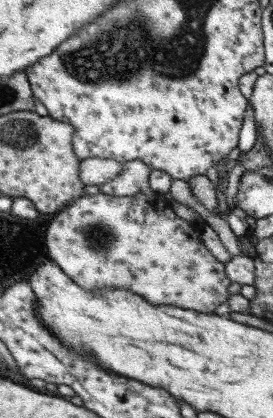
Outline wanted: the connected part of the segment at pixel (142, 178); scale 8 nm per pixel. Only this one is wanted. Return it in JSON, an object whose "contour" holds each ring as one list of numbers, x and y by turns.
{"contour":[[125,161,121,176,100,185,101,193,113,196,127,196,138,192,150,192,149,175,152,168,143,161]]}

